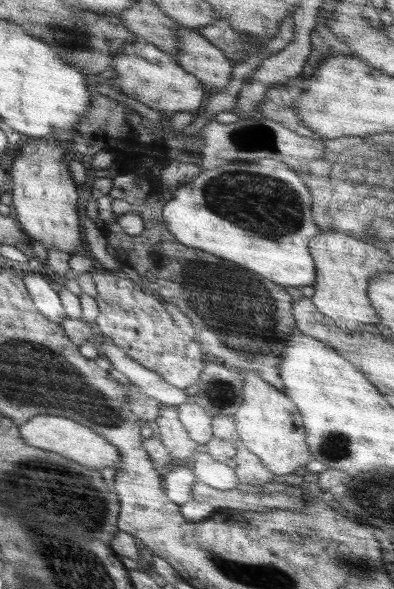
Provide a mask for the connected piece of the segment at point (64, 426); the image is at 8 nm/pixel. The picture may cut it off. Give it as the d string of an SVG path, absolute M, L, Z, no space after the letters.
M35 415L26 424L19 425L21 437L29 446L46 451L58 452L70 460L76 460L78 464L86 468L95 468L101 471L109 466L117 468L120 463L120 453L116 446L110 444L102 435L96 434L87 426L82 426L70 418L62 416Z

